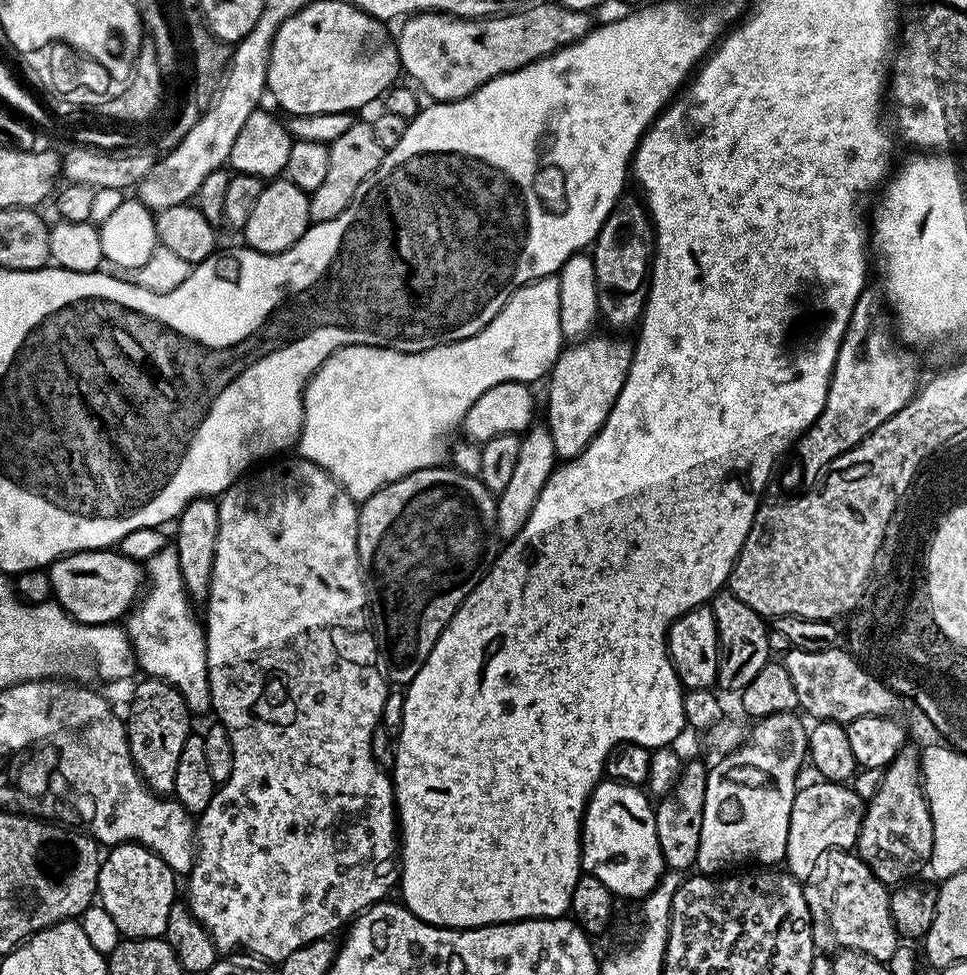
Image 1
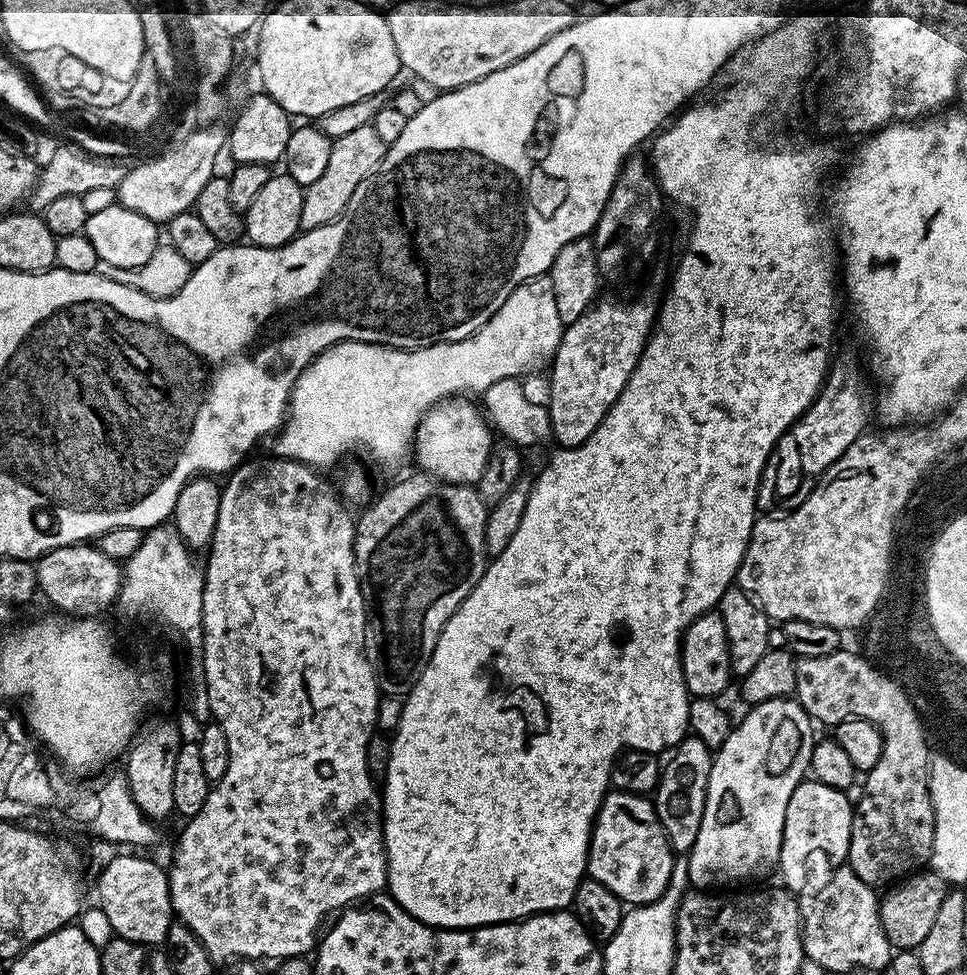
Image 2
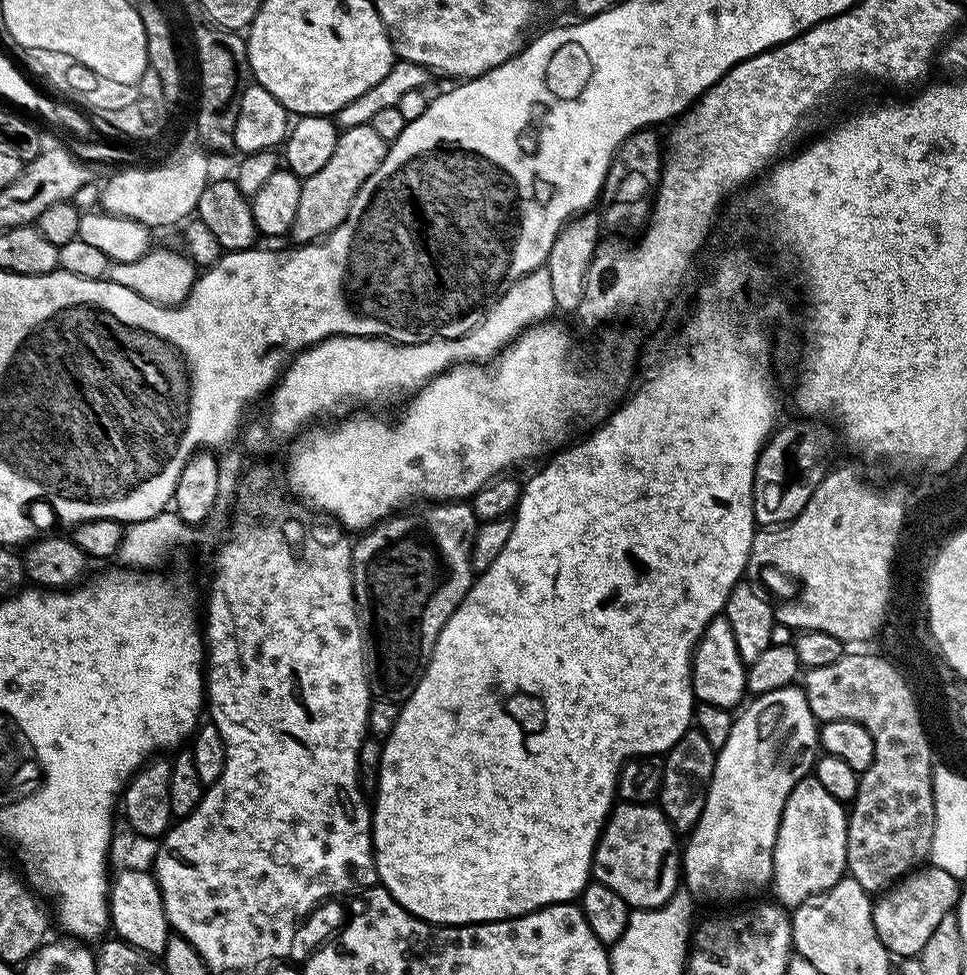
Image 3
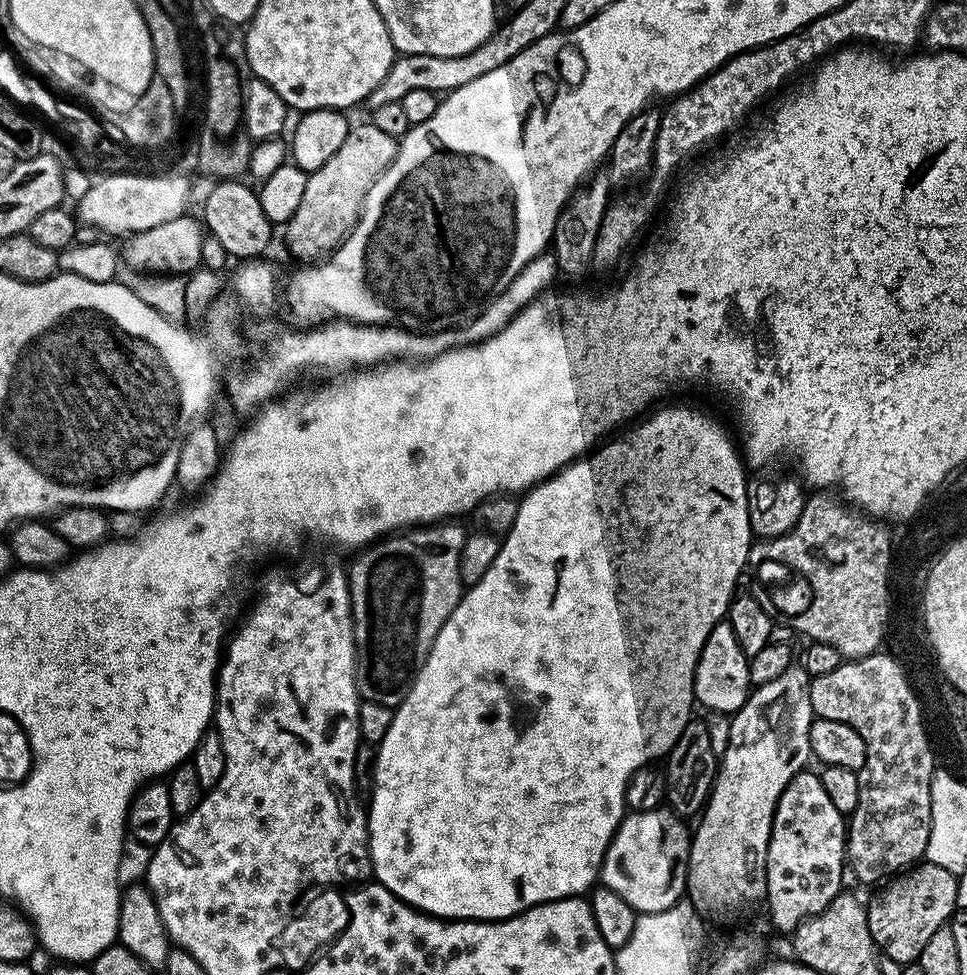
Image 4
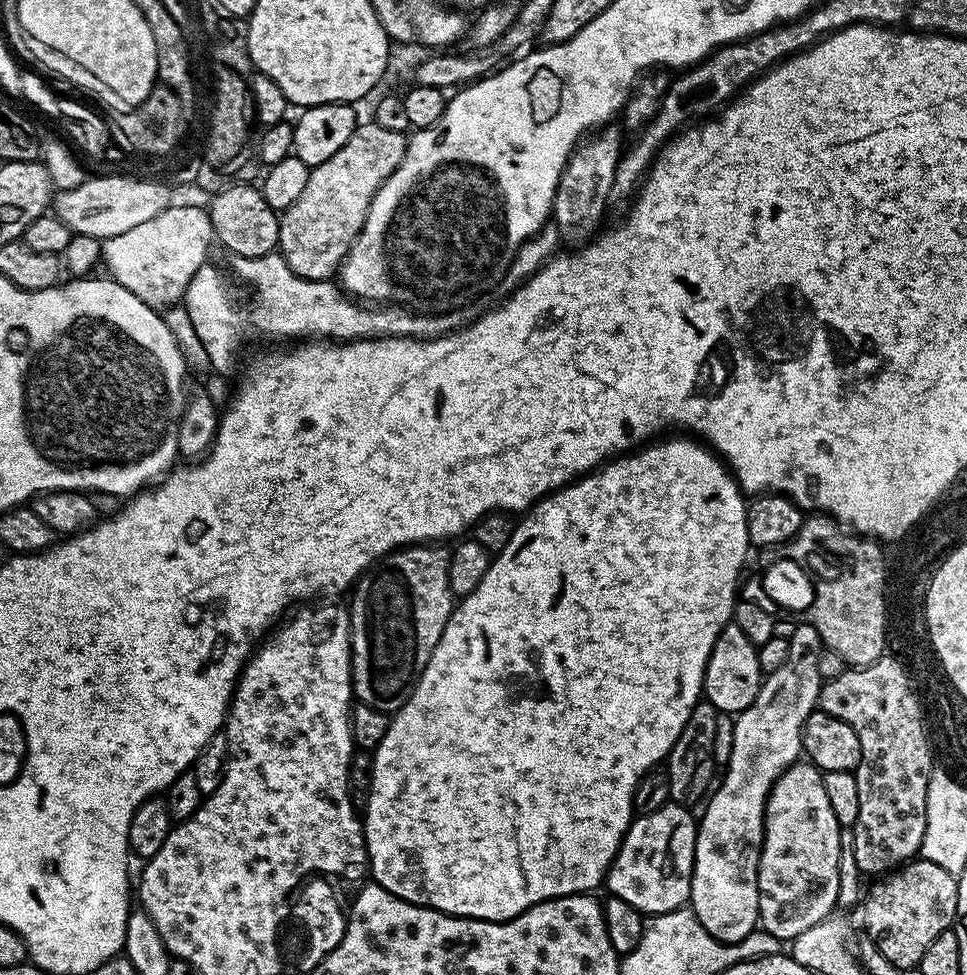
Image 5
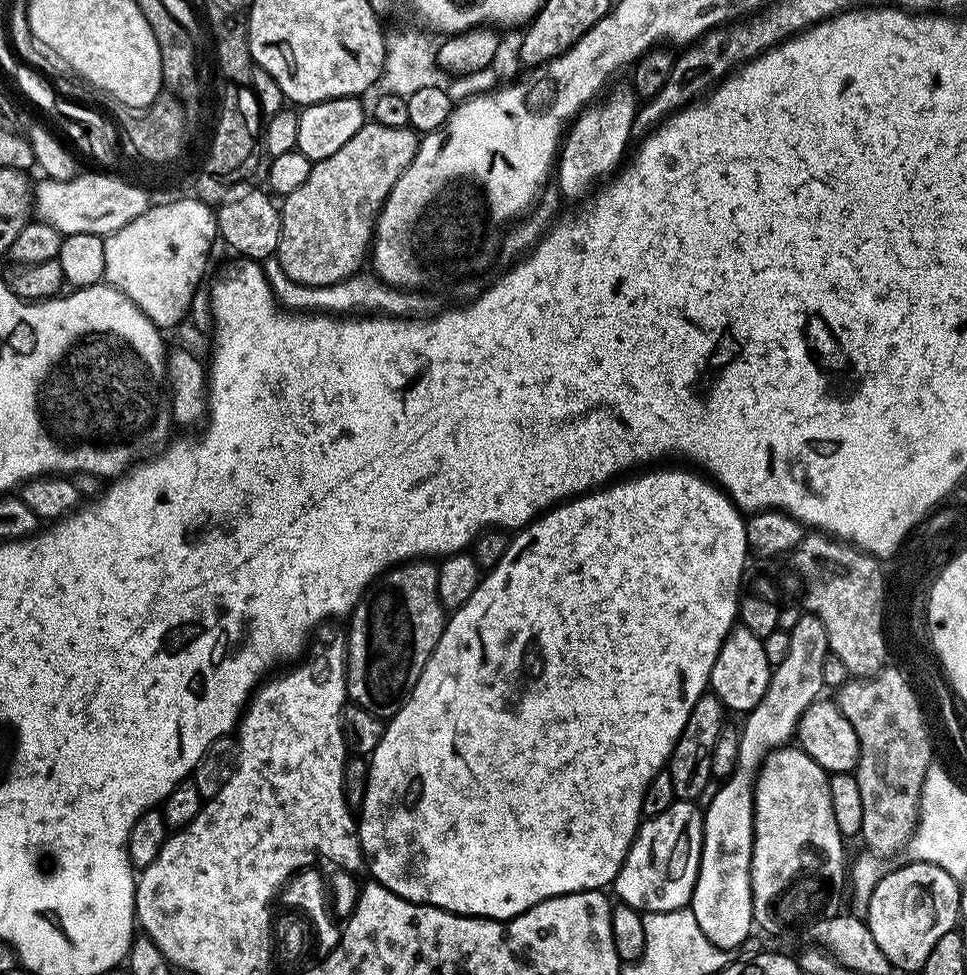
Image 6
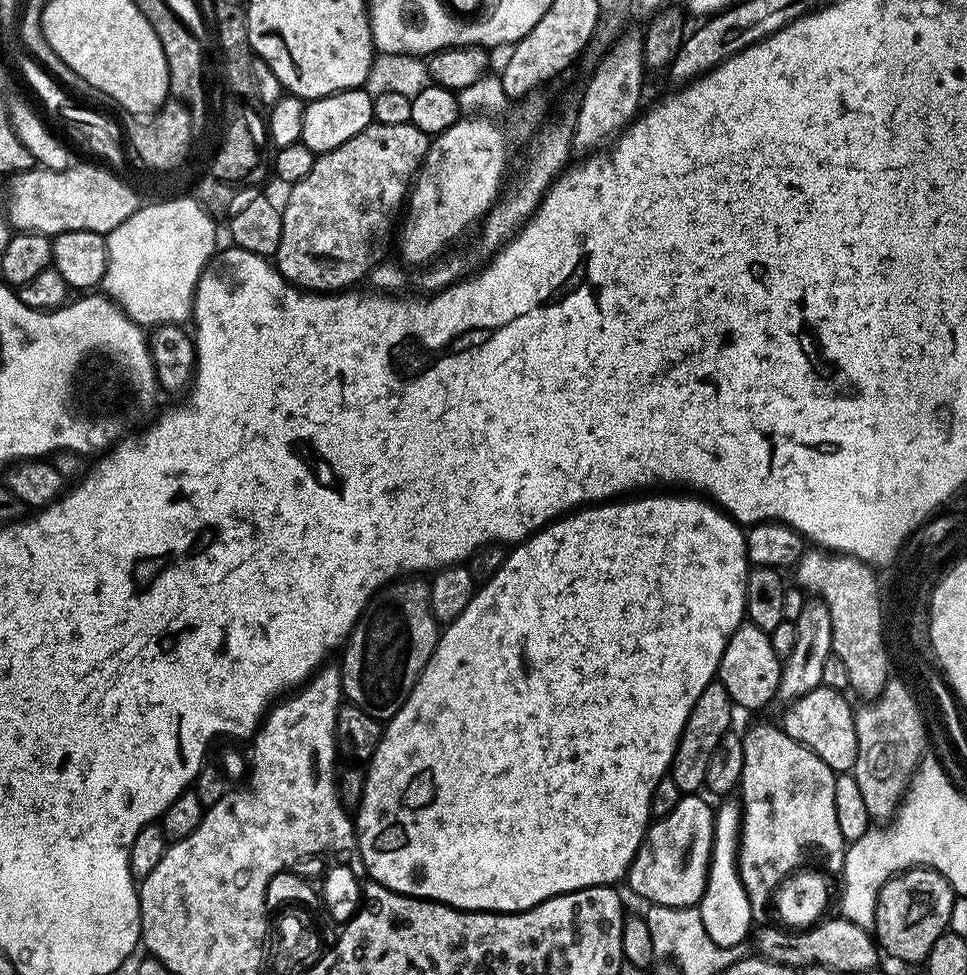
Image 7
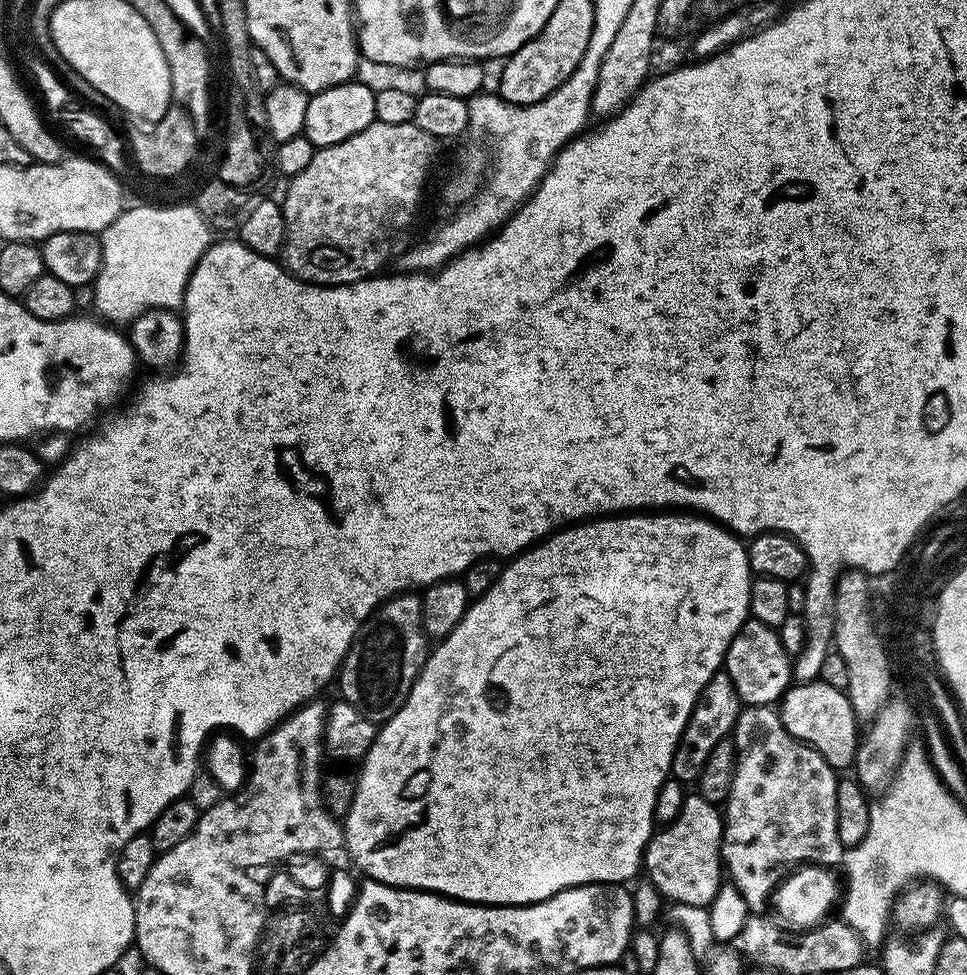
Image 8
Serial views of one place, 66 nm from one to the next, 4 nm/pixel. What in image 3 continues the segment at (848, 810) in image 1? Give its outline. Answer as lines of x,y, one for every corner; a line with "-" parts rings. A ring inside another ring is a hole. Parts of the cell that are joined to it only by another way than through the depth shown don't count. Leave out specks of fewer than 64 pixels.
805,778
790,790
782,818
778,826
778,838
774,842
774,870
772,871
771,891
776,891
775,899
783,907
794,910
799,904
807,904
813,898
829,892
838,881
845,879
848,859
846,842
848,841
848,812
845,805
835,800
815,778

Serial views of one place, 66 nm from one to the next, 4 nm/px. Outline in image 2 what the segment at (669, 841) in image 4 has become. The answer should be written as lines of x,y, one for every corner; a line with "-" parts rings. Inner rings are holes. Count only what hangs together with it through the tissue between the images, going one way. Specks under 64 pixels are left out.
609,791
592,825
592,837
588,843
587,875
602,882
602,886
611,890
619,900
624,901
625,905
649,904
666,890
670,882
673,859
674,853
662,830
662,822
658,822
655,803
648,796

